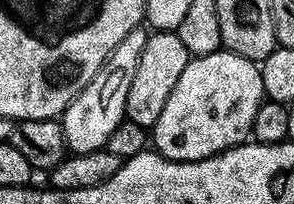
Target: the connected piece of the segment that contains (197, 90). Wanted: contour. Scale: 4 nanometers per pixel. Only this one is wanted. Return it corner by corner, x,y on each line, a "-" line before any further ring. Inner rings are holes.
226,51
192,57
153,127
154,152
171,161
200,161
242,145
251,137
253,115
264,100
256,62

